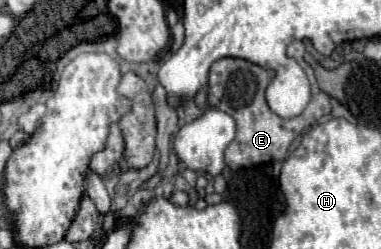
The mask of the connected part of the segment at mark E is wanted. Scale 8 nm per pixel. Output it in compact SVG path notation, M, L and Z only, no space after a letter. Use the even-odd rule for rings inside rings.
M293 41L287 47L287 55L293 57L305 69L305 73L311 81L311 101L309 101L307 109L295 119L281 119L273 111L267 111L265 89L267 89L267 83L273 79L273 71L261 69L259 65L245 61L245 59L237 59L237 57L223 57L223 59L219 59L211 65L207 107L221 107L221 111L229 113L237 123L237 135L229 143L229 147L225 149L225 165L231 171L237 171L237 169L243 169L243 167L253 167L253 165L259 165L259 163L285 159L287 149L297 139L297 135L301 135L305 129L309 129L311 123L329 115L329 111L331 111L329 97L317 87L315 75L311 73L311 65L305 63L303 53L305 53L305 47L303 47L301 41Z

